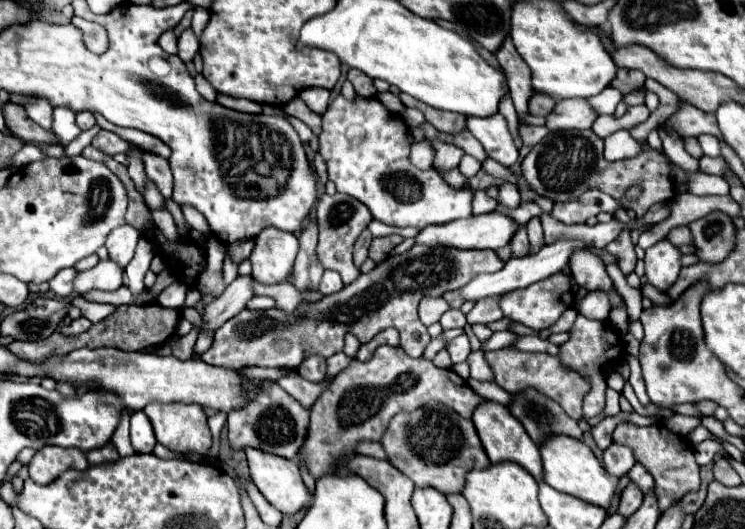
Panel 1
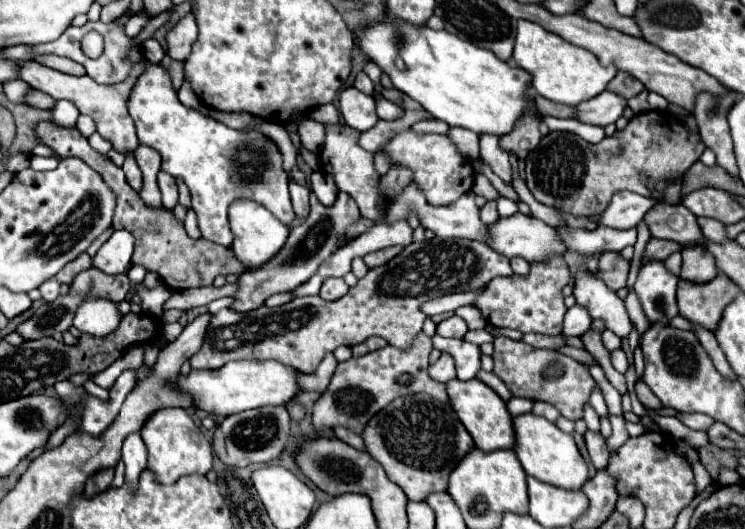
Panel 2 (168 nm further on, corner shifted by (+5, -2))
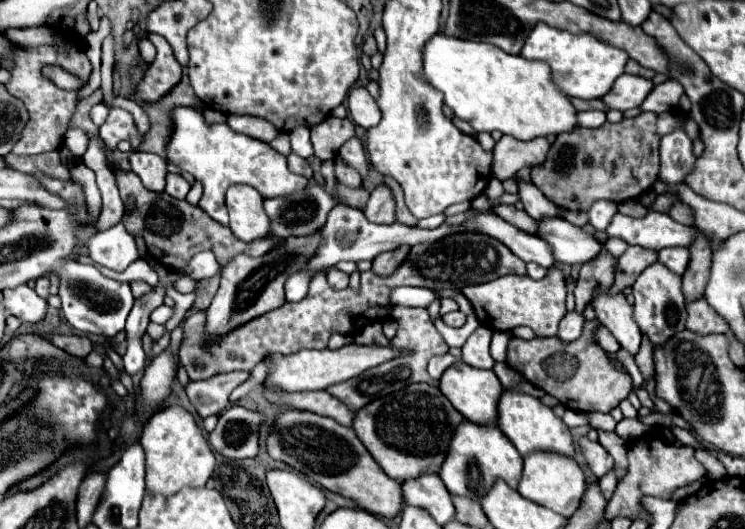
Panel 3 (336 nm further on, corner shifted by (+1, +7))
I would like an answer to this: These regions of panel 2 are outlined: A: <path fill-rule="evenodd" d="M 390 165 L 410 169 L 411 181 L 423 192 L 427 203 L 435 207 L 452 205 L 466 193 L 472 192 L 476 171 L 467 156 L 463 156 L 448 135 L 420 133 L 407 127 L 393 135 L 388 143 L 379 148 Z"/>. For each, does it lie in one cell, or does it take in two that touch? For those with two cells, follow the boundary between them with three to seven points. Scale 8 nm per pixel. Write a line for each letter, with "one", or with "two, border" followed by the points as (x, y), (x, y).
A: one

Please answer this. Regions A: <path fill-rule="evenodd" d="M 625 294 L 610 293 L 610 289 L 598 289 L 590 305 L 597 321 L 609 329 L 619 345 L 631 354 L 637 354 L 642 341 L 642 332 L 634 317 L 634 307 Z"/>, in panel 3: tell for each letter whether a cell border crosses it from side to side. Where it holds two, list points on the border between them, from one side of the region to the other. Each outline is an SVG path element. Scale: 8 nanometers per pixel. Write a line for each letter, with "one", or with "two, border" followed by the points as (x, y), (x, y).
A: one

